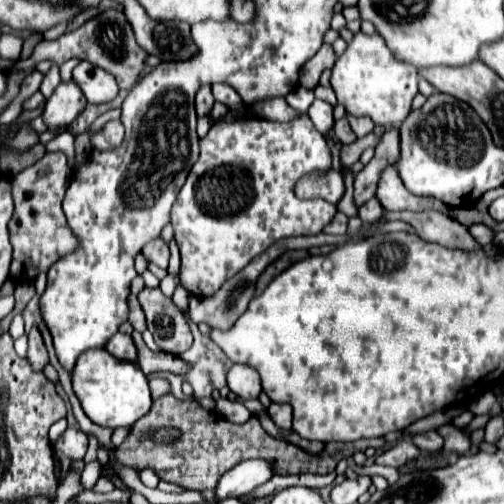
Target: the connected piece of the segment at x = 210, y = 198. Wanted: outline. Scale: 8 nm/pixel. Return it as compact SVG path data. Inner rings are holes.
M308 115L292 123L268 119L248 119L240 123L216 121L208 135L200 139L200 159L194 163L170 213L174 239L182 257L180 285L190 295L210 297L226 279L234 277L234 273L244 269L256 255L264 253L278 239L292 235L318 235L336 215L336 205L322 199L298 199L294 195L294 185L302 175L316 169L330 169L330 165L332 159L326 139L316 131Z

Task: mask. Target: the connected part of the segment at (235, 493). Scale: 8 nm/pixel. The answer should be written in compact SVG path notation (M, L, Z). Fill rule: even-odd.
M250 459L238 463L234 469L224 473L214 489L216 501L224 501L228 497L240 497L254 491L258 485L266 483L272 477L272 467L264 459Z

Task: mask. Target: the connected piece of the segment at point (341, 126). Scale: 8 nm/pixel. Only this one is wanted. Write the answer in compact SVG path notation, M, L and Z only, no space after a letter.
M342 117L342 119L338 119L338 121L334 123L334 133L336 133L336 137L340 139L340 143L344 143L344 145L356 141L356 135L352 133L346 117Z

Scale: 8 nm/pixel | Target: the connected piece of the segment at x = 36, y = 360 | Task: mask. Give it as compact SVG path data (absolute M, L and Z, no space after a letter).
M36 327L28 333L28 355L26 355L26 359L34 371L44 371L44 367L48 365L48 353L46 353L44 341L40 337L40 331Z

